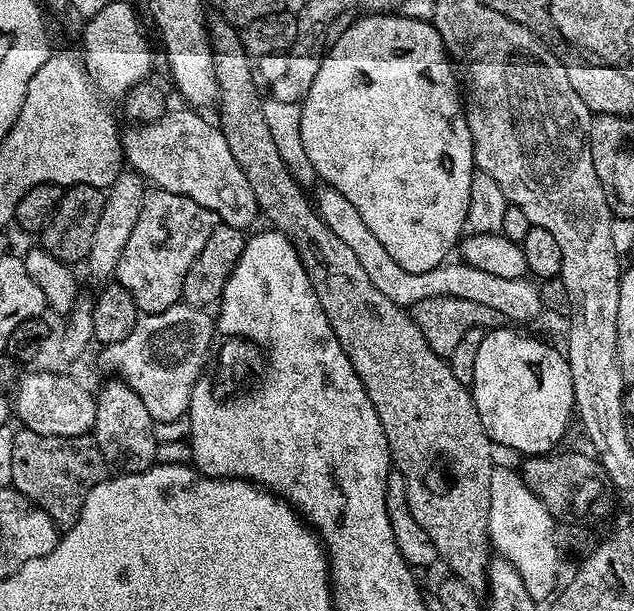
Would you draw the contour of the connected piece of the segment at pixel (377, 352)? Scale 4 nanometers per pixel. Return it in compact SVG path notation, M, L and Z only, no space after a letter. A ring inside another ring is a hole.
M219 18L210 23L209 33L214 54L214 75L217 76L219 90L217 125L225 136L229 152L249 180L262 217L267 217L271 221L268 223L291 241L309 276L309 284L313 284L313 292L317 292L317 300L381 420L394 469L405 476L409 512L413 512L413 520L425 528L429 540L433 540L437 548L441 562L451 569L448 571L469 584L475 594L482 595L487 588L487 564L493 554L493 547L487 537L493 443L481 424L481 416L477 416L470 389L457 380L457 376L453 376L448 359L439 357L433 348L429 348L429 344L425 344L425 336L421 336L421 328L417 328L410 313L374 286L365 268L361 268L361 260L357 260L353 248L349 248L349 244L345 244L345 240L341 240L341 236L337 236L337 232L333 232L333 228L323 222L316 203L312 199L310 202L303 195L304 187L290 174L279 156L273 135L264 119L263 98L259 96L253 64L244 48L240 31Z

